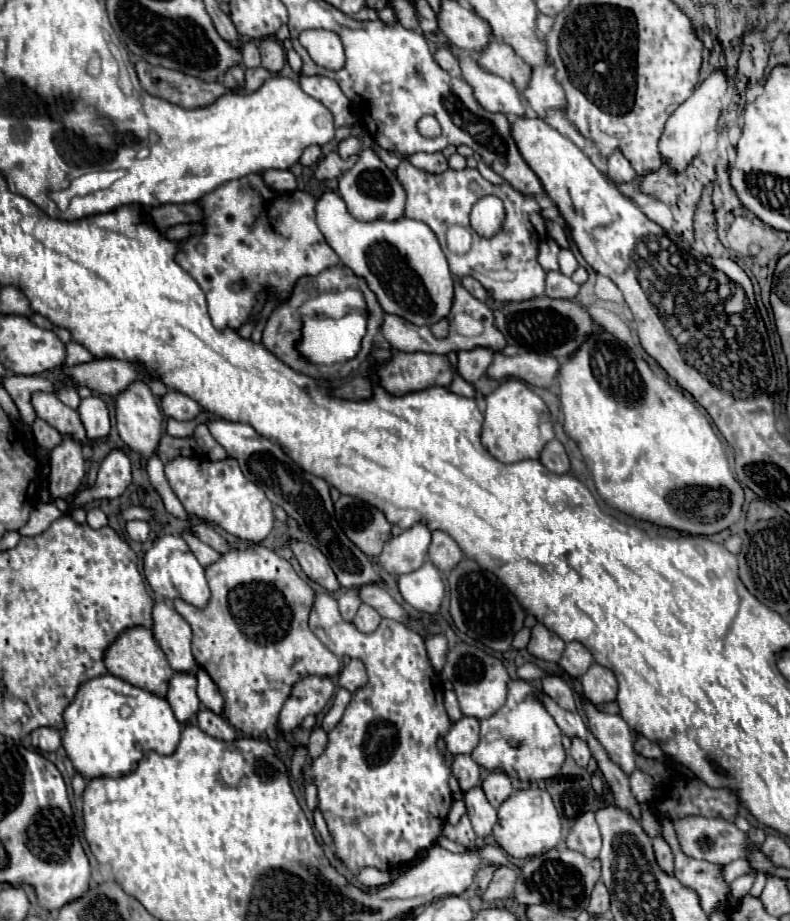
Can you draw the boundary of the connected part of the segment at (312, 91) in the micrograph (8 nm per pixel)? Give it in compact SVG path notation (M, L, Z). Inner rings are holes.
M299 74L299 86L319 102L323 102L335 118L335 126L353 124L355 116L349 108L347 96L341 92L339 84L327 76L303 76Z

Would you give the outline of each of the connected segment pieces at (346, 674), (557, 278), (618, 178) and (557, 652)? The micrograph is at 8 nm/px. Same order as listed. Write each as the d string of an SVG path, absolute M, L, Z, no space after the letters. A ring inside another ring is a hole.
M351 660L349 666L345 666L339 674L339 686L341 688L347 688L349 692L355 692L359 690L361 686L367 684L367 670L365 670L365 664L361 660Z
M549 272L547 274L547 296L551 298L575 298L579 292L579 286L565 274Z
M615 150L615 154L607 160L607 176L611 178L611 182L621 184L621 182L633 182L637 178L635 170L631 170L631 164L627 162L627 158L623 158L623 154L619 150Z
M535 624L531 628L531 640L527 644L527 650L545 662L559 662L563 650L565 650L565 642L551 630L547 630L543 624Z

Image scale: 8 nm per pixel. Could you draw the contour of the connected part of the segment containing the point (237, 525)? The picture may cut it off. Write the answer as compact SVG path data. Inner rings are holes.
M179 458L171 460L165 466L165 476L169 486L185 506L189 514L195 514L211 524L221 526L229 534L249 540L261 542L267 538L275 524L273 504L267 500L265 492L247 480L235 458L225 460L209 460L209 458Z

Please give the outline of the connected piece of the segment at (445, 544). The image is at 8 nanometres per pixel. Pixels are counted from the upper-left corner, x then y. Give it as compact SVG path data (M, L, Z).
M439 530L433 532L431 544L429 544L429 560L435 564L439 572L453 570L461 562L461 558L463 558L463 552L449 534Z

